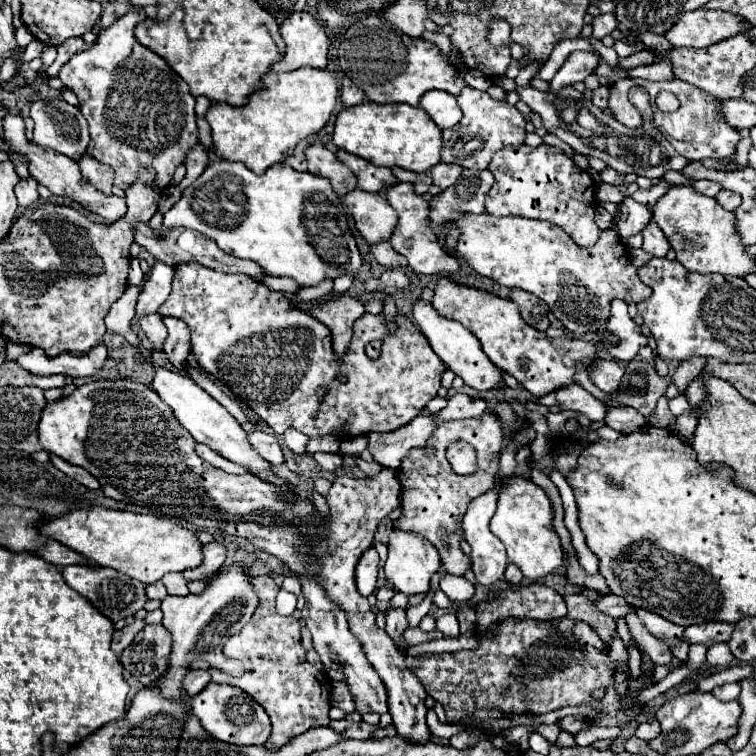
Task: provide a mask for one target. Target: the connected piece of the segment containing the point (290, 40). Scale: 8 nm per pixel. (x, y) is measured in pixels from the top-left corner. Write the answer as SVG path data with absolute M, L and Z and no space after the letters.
M293 12L281 24L281 36L287 44L283 60L271 66L275 72L291 72L303 66L325 68L329 34L325 26L309 12Z

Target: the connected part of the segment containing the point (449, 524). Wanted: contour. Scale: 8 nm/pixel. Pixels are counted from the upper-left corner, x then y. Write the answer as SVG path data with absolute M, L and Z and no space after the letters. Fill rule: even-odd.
M485 412L483 416L469 420L449 420L449 424L437 424L437 432L429 436L429 444L437 448L435 456L425 456L423 448L411 448L401 468L397 468L397 478L401 482L401 508L403 516L395 522L395 528L413 530L423 534L439 552L441 566L445 572L463 576L469 568L469 558L461 550L463 530L459 530L459 520L463 518L467 506L477 496L485 494L495 486L495 476L499 470L499 450L503 444L503 430L499 420ZM453 440L465 440L477 450L479 466L473 474L459 476L453 472L451 464L445 458L445 450Z

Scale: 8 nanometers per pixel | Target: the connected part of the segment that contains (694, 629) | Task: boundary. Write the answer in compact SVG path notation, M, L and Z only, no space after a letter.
M707 622L707 624L693 624L685 628L683 636L689 644L705 644L713 646L719 642L727 642L733 632L733 624L725 622Z

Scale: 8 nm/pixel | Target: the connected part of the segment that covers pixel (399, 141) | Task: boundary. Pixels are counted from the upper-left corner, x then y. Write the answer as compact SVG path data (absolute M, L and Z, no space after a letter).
M363 102L353 108L345 108L337 114L335 132L333 132L333 144L339 150L351 152L355 156L365 158L367 162L375 166L399 166L411 172L427 172L435 164L441 162L441 130L433 124L433 120L423 112L419 106L407 106L407 104L375 104L375 102Z

